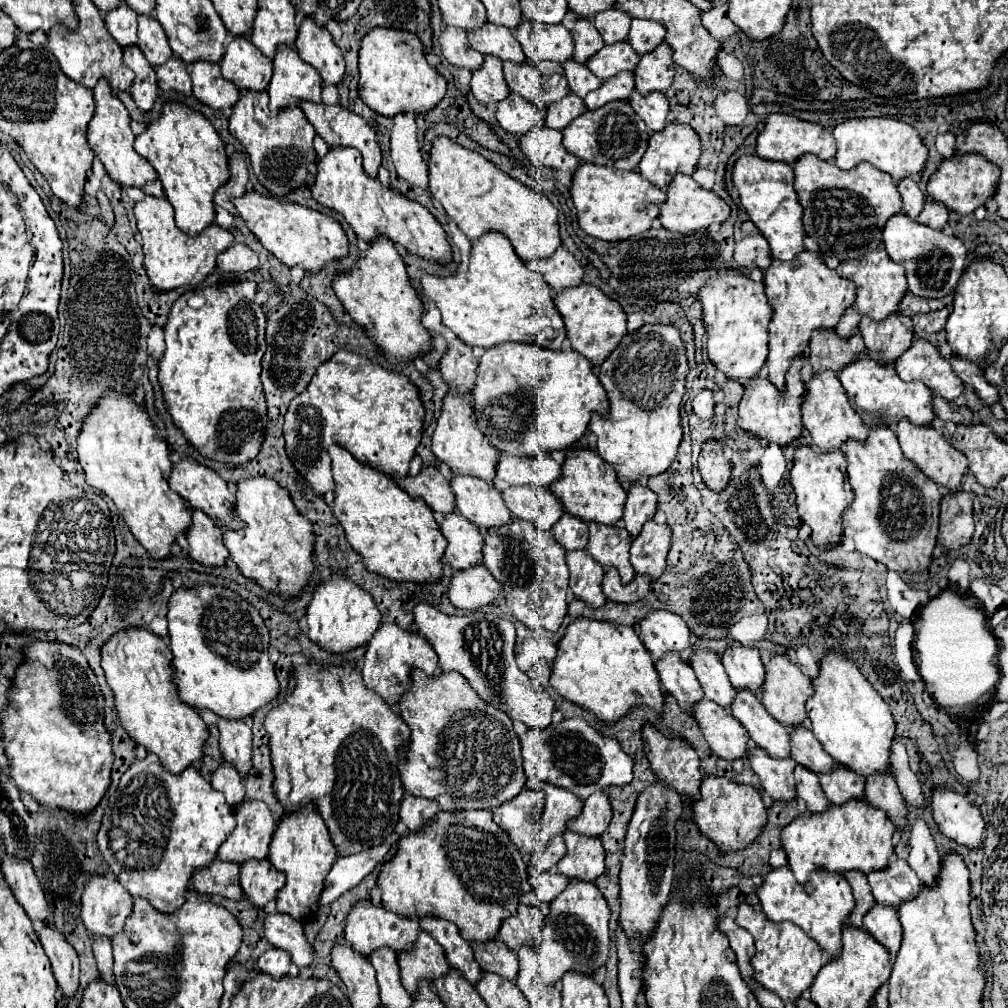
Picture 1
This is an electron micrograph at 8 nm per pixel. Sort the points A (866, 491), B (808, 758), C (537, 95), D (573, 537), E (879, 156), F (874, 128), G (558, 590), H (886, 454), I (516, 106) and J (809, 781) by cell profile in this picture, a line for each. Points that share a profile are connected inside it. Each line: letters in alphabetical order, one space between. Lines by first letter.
A H
B
C
D
E F
G
I
J

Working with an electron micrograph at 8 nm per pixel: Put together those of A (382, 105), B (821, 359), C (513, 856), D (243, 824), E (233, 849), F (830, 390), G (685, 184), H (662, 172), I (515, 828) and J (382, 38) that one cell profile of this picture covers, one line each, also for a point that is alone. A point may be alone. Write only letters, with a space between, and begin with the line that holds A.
A J
B
C
D E
F
G
H
I

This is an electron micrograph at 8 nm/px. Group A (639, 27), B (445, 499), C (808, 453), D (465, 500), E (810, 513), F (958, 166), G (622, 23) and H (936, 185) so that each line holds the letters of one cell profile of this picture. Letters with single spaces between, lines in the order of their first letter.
A
B
C E
D
F H
G

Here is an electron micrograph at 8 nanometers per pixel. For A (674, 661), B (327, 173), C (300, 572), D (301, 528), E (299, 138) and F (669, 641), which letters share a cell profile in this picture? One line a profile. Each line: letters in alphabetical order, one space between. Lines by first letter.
A
B
C D
E
F

